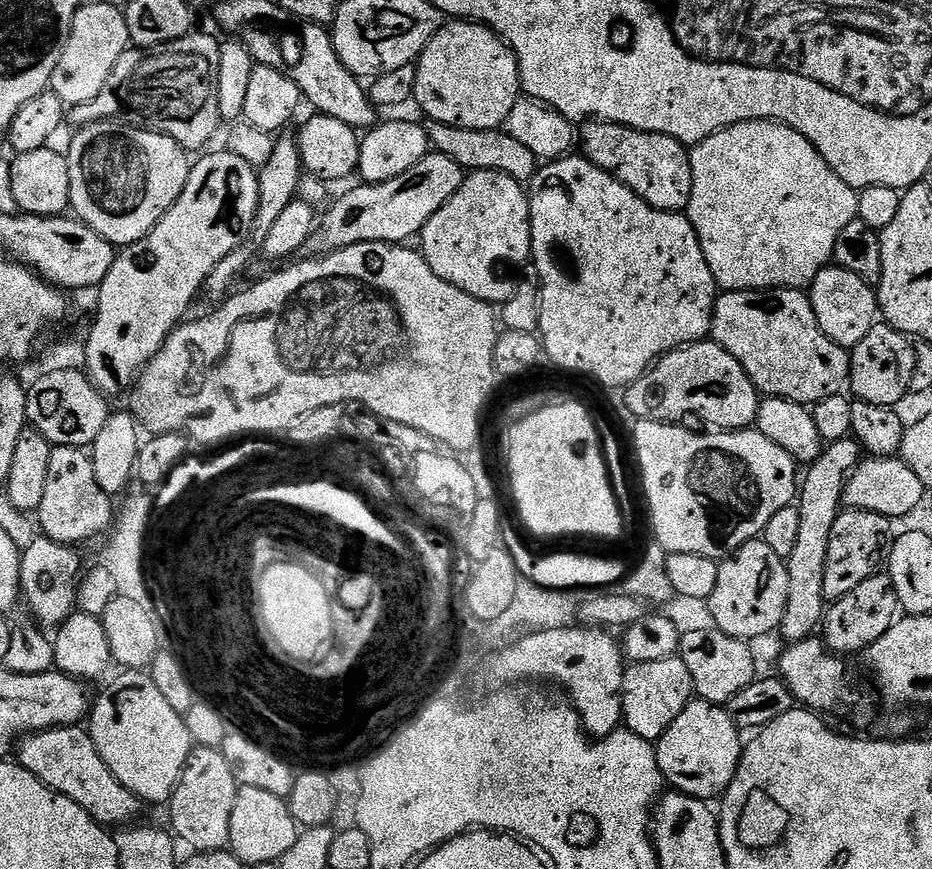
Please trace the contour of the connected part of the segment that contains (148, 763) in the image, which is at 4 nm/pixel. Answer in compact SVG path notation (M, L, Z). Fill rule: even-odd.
M128 670L120 676L100 697L95 697L90 708L90 735L102 762L112 772L114 778L126 790L135 794L141 802L149 800L152 804L167 805L172 798L172 791L180 780L182 770L186 766L189 756L192 754L192 735L188 729L185 717L174 712L173 707L166 702L161 691L154 686L149 673L144 670Z

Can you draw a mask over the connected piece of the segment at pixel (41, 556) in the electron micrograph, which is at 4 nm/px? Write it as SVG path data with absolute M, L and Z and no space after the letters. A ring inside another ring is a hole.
M39 539L25 547L20 557L20 595L29 610L45 624L43 627L52 630L63 624L76 608L76 590L82 579L80 556L75 547Z

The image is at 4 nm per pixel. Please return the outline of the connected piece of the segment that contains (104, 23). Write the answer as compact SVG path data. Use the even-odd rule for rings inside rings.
M85 3L74 14L70 38L66 42L66 50L62 50L58 66L54 66L50 90L66 106L85 104L98 98L98 94L102 94L102 86L106 86L106 78L110 78L114 66L118 66L118 58L122 58L131 44L130 30L119 7Z

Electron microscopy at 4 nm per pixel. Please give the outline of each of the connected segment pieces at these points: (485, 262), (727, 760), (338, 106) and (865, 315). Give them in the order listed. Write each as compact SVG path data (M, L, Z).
M472 172L465 175L462 186L447 204L443 204L426 222L422 233L424 260L446 282L458 286L466 294L493 306L503 306L512 296L513 281L508 281L500 271L511 264L528 264L532 254L532 219L530 218L530 196L521 181L510 178L504 172Z
M696 698L655 741L654 758L665 781L675 791L685 792L696 800L712 802L712 799L723 797L738 770L742 751L740 736L741 729L730 718L727 707Z
M304 22L295 29L295 34L302 40L302 62L290 75L298 86L301 97L313 104L315 111L321 116L338 118L338 122L346 122L346 126L357 130L367 130L376 127L378 123L378 109L372 103L369 93L353 72L342 66L342 58L334 50L332 33L323 24Z
M839 266L823 268L810 286L810 299L814 314L818 318L818 326L840 348L849 350L855 348L858 342L862 342L862 338L866 338L866 334L870 334L872 325L877 323L878 296L873 285L867 284L862 278L858 278L858 274L850 274L850 270L845 268Z

